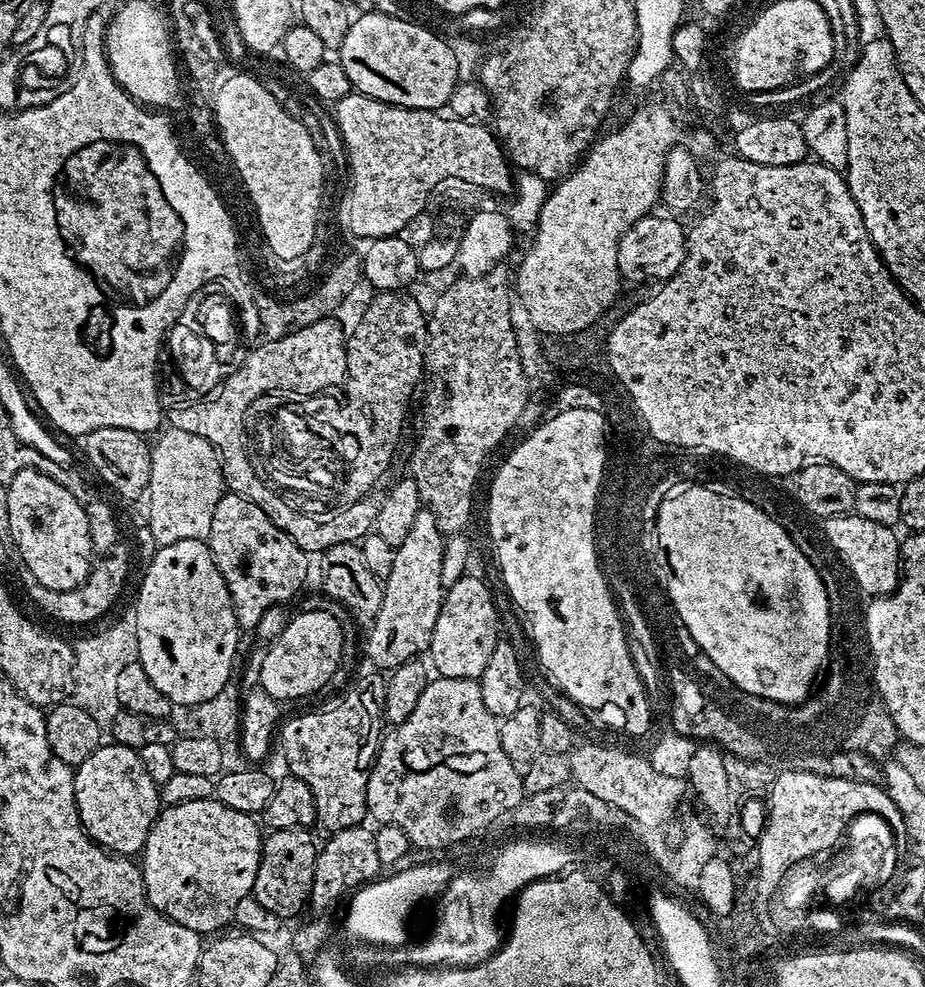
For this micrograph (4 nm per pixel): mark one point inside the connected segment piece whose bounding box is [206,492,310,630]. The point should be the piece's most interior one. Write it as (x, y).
(262, 566)

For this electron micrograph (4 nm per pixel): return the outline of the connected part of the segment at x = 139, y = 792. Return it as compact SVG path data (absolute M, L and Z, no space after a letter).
M115 742L101 743L100 747L94 750L94 754L90 754L90 758L86 758L86 762L75 765L72 781L74 782L78 814L84 831L109 853L129 858L135 857L135 852L136 855L143 853L144 843L150 834L152 823L162 811L162 805L158 785L142 767L139 751Z

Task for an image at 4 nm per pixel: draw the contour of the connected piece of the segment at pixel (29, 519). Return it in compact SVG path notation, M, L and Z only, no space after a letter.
M35 468L14 474L8 487L8 536L16 543L15 555L20 555L19 563L50 590L70 590L77 588L92 571L94 553L92 550L92 525L88 511L81 504L79 495L66 484L38 474Z

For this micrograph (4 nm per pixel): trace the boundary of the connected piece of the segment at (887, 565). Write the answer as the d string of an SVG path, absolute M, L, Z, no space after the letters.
M855 514L832 516L822 524L822 536L827 547L836 556L840 555L839 563L846 569L851 583L861 593L864 591L865 597L868 598L886 596L889 592L895 592L897 584L900 583L902 540L899 535L896 537L896 534L893 529L882 526L878 522L869 522L868 519Z

